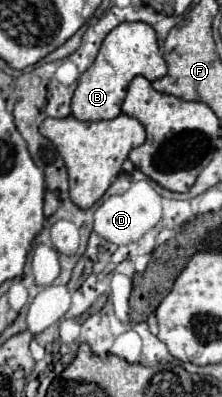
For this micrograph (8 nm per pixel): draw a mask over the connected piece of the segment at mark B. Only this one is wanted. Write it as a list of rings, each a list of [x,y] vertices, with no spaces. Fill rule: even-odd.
[[[121,23],[117,25],[101,43],[99,55],[93,65],[81,73],[77,89],[71,101],[71,115],[81,121],[101,121],[115,119],[121,113],[121,103],[125,99],[127,87],[133,77],[143,75],[149,81],[155,81],[167,73],[165,59],[159,55],[157,35],[151,25],[145,23]]]

